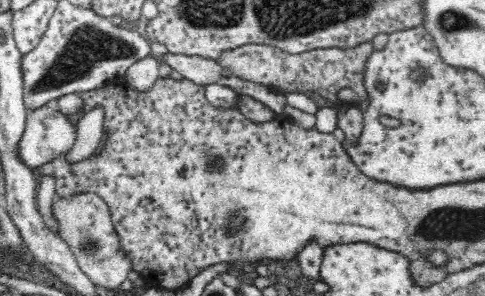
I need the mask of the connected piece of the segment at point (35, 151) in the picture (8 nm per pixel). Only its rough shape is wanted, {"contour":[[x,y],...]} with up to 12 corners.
{"contour":[[53,105],[28,111],[19,153],[34,169],[66,156],[78,127]]}

